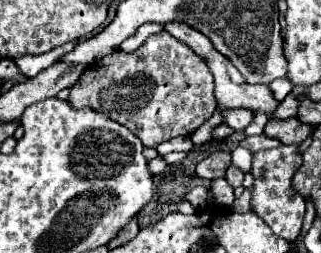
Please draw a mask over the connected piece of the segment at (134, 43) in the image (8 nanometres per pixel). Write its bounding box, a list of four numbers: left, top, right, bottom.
[120,23,164,53]

